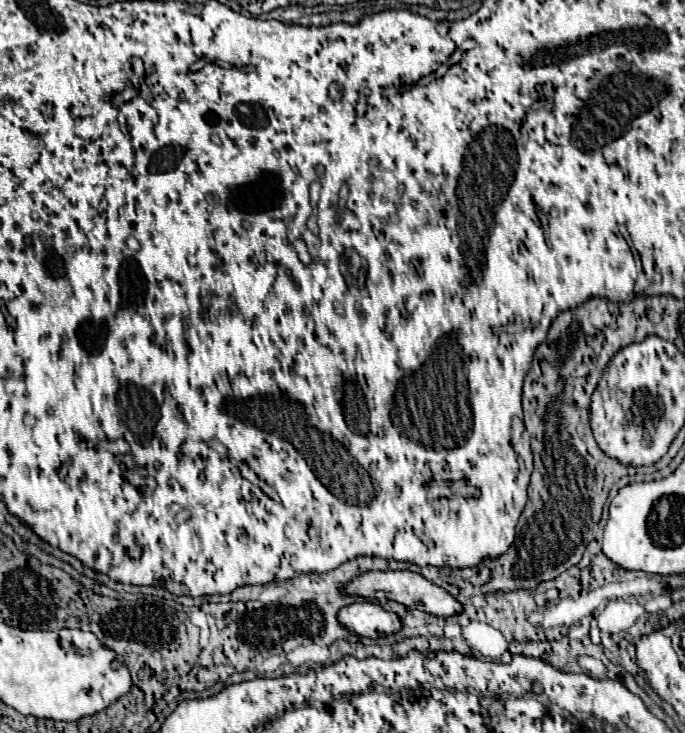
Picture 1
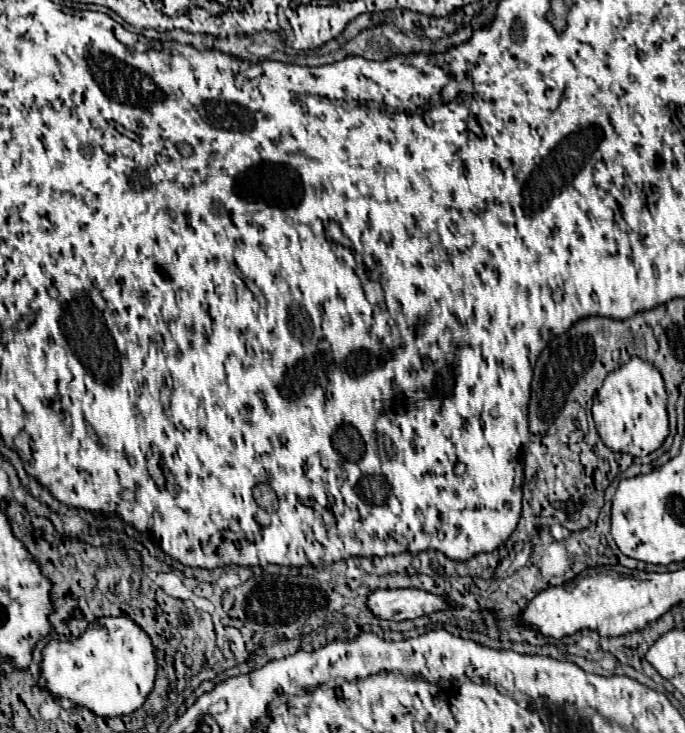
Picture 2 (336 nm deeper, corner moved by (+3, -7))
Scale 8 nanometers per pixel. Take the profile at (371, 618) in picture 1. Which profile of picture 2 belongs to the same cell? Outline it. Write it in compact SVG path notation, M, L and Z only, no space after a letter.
M376 589L368 595L368 609L376 619L406 621L448 607L446 599L420 589Z

